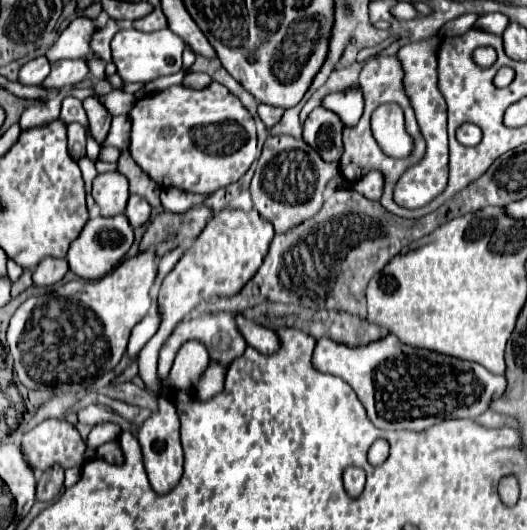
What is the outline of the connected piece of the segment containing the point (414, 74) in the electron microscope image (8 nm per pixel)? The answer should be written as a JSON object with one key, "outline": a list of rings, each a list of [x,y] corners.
{"outline":[[[439,35],[432,36],[427,40],[409,43],[399,48],[395,54],[401,62],[403,68],[403,86],[405,94],[411,100],[411,106],[415,110],[419,130],[427,142],[427,152],[423,158],[423,164],[417,166],[419,172],[405,172],[401,180],[395,184],[395,202],[405,208],[419,208],[431,202],[437,194],[441,194],[447,186],[447,162],[449,162],[449,152],[447,152],[447,104],[443,94],[439,92],[437,86],[437,48],[440,45]]]}

